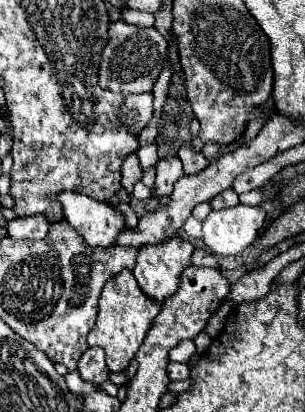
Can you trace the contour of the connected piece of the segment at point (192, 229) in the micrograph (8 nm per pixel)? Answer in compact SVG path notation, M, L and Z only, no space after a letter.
M188 217L188 221L184 223L184 231L190 239L200 239L202 237L202 223L194 217Z

